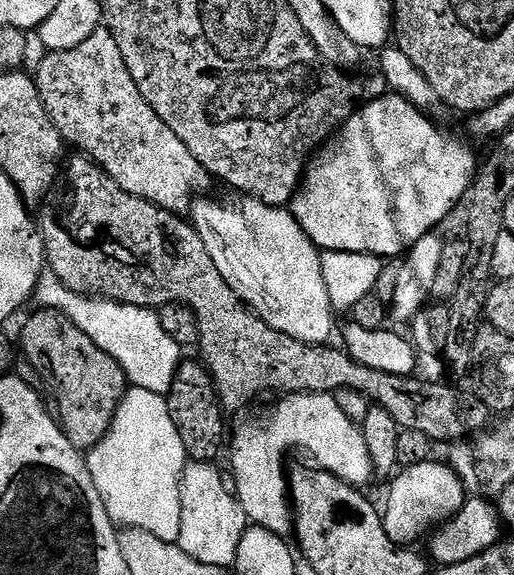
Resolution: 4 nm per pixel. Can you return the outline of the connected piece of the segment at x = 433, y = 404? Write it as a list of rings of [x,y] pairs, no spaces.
[[[73,155],[73,158],[71,157],[67,161],[67,177],[69,173],[69,181],[73,184],[73,209],[67,210],[62,217],[56,217],[55,214],[49,213],[45,218],[40,218],[39,221],[39,232],[41,238],[45,241],[45,260],[48,272],[55,274],[68,289],[76,293],[82,293],[85,297],[104,297],[106,301],[118,301],[124,305],[134,305],[135,307],[143,307],[144,309],[152,309],[154,311],[160,309],[163,305],[187,306],[197,316],[199,335],[201,336],[199,342],[201,354],[199,354],[199,357],[213,377],[213,385],[217,389],[217,398],[221,402],[223,410],[229,413],[230,411],[237,413],[240,409],[247,408],[256,397],[261,397],[264,393],[277,393],[276,395],[288,395],[290,393],[328,393],[333,395],[339,389],[353,389],[355,392],[361,393],[376,408],[387,411],[387,415],[391,415],[391,419],[395,419],[395,423],[401,426],[402,429],[420,431],[421,434],[430,437],[434,443],[441,443],[441,441],[460,443],[490,428],[491,420],[489,421],[489,417],[491,418],[491,410],[476,395],[469,394],[468,397],[467,394],[460,393],[459,390],[452,389],[449,385],[440,385],[437,381],[416,381],[416,376],[413,375],[408,377],[387,375],[383,371],[375,371],[371,367],[358,365],[356,361],[349,358],[344,348],[337,347],[337,349],[329,349],[330,346],[328,344],[308,345],[299,339],[291,339],[291,335],[283,335],[279,331],[275,331],[266,321],[257,316],[252,309],[248,308],[245,302],[235,295],[235,291],[231,291],[227,279],[223,279],[223,275],[219,275],[219,267],[215,267],[215,259],[211,259],[211,255],[207,255],[207,247],[203,247],[203,239],[199,239],[196,229],[193,228],[192,224],[184,216],[161,209],[158,205],[151,203],[147,199],[132,197],[127,191],[123,191],[123,187],[119,187],[119,183],[115,183],[115,179],[111,179],[111,175],[104,173],[88,157],[84,155]]]

